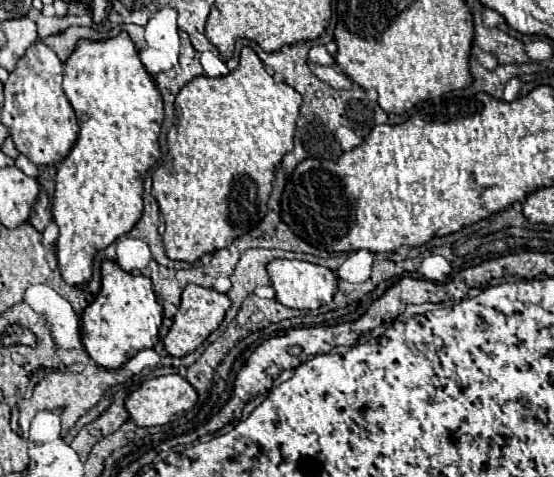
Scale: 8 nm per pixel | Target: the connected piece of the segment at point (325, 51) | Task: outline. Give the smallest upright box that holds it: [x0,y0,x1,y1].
[307,42,337,66]

